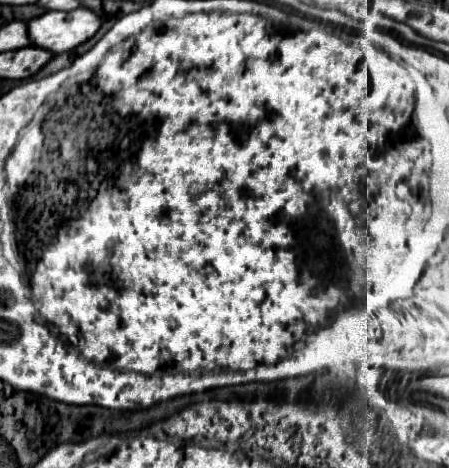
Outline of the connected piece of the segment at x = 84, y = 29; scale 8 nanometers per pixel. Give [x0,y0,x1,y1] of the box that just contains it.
[29,8,101,54]

